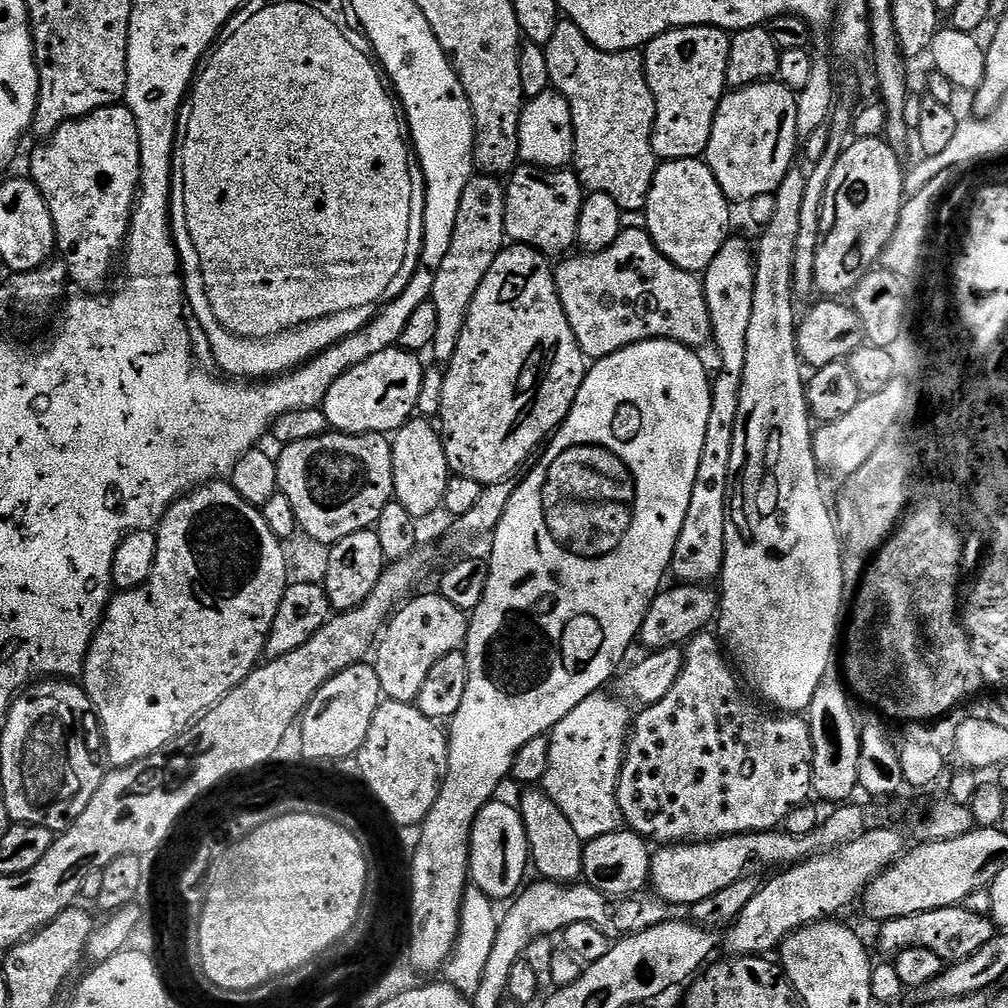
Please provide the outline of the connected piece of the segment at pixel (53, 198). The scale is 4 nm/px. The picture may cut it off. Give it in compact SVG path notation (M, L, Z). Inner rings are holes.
M117 102L110 108L99 108L79 120L68 120L54 135L32 152L30 178L38 186L56 227L56 246L68 267L69 281L80 290L100 290L108 280L112 267L117 267L124 241L128 238L128 224L132 221L132 205L140 187L140 143L138 126L130 109Z

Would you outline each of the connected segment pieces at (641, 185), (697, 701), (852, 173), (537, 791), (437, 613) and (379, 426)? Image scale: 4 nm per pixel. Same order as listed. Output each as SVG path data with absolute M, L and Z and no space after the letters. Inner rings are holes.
M561 19L554 30L554 38L543 45L548 67L548 79L569 103L575 140L574 171L588 192L610 194L614 202L626 211L638 211L648 203L648 191L658 167L658 157L652 149L652 127L656 121L654 94L644 73L644 57L639 51L604 52L595 48L578 30L574 21Z
M708 630L697 632L687 641L684 648L684 665L678 674L677 681L670 686L670 692L657 704L649 704L640 712L635 713L626 741L624 765L620 771L620 781L616 791L620 814L623 823L631 831L637 832L649 842L657 840L655 843L660 846L677 842L703 842L721 836L737 836L739 832L767 832L779 829L783 825L780 823L787 818L788 811L798 807L812 792L812 739L807 719L800 714L777 714L757 703L742 687L721 641L713 633L712 637L710 633L711 631Z
M873 138L871 140L853 139L838 158L834 172L830 176L824 196L824 211L822 224L828 233L816 252L816 284L821 288L823 295L828 298L840 298L851 293L866 273L881 259L888 243L894 236L898 226L899 214L905 201L904 177L905 165L900 165L896 157L897 149L889 144L887 139Z
M532 786L520 796L518 807L520 817L526 826L528 839L528 855L533 869L540 871L539 875L555 884L571 884L581 879L584 871L584 844L574 834L574 826L570 826L566 814L554 806L551 798L539 787Z
M438 594L415 596L395 609L374 648L374 667L381 693L389 700L407 704L418 698L418 690L422 690L426 674L434 670L434 662L463 649L468 638L469 617L461 608L454 606L454 602L446 602L446 598Z
M397 346L382 350L382 354L374 354L374 358L366 358L366 362L358 362L358 366L346 370L346 374L334 382L322 405L329 429L347 432L350 436L362 436L365 432L399 432L416 412L426 371L420 359L417 353Z

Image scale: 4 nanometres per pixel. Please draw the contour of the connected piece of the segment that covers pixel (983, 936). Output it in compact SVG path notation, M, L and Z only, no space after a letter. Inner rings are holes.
M963 906L906 914L902 918L883 921L879 928L882 951L895 954L902 948L925 948L938 954L945 962L955 962L972 956L982 945L990 942L998 932L991 916L974 914Z

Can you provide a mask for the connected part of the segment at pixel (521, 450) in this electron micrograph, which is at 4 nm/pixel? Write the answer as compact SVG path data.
M524 244L505 246L498 254L498 258L494 258L494 266L490 266L486 278L482 278L482 286L478 286L478 294L474 294L474 302L470 302L470 310L466 314L466 322L462 326L462 334L458 338L458 350L454 350L454 358L447 361L446 364L444 385L442 386L442 410L438 417L439 423L444 423L442 439L444 453L448 459L449 473L465 476L484 486L507 481L512 478L508 476L514 475L519 470L520 464L529 463L528 455L536 447L539 449L564 423L564 419L568 417L568 412L572 408L572 403L576 401L576 395L582 386L584 375L588 373L590 364L574 338L574 330L566 318L560 295L556 289L556 274L553 265L548 264L551 264L549 257L545 256L543 252L539 252L537 248L528 248Z

